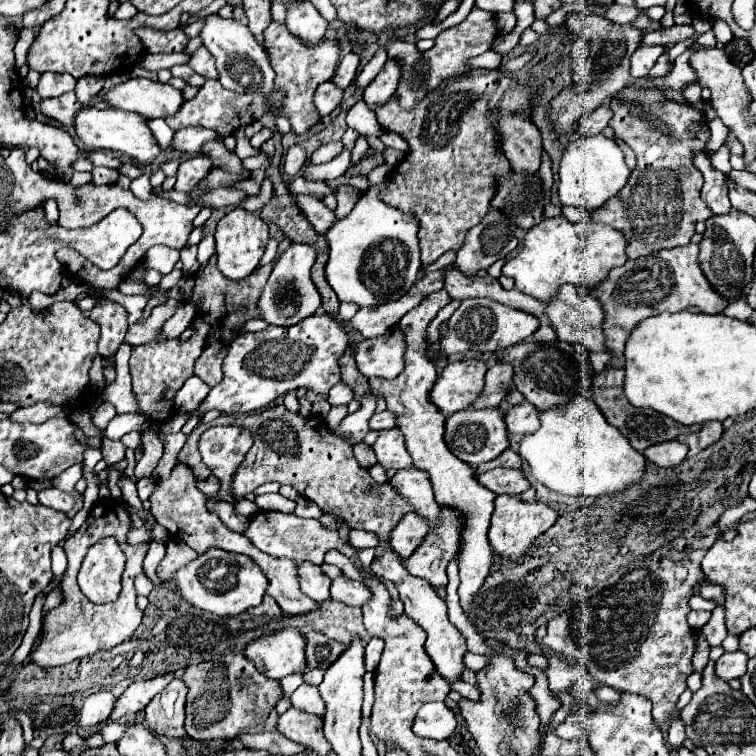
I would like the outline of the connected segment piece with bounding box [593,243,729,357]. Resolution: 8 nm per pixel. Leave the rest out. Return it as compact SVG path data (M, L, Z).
M689 243L683 247L673 247L673 249L663 249L657 253L651 253L647 257L627 261L621 267L611 269L611 275L607 281L603 281L593 293L595 297L603 303L605 309L605 343L613 351L615 357L623 355L623 345L627 337L631 335L633 327L659 313L675 313L675 311L685 311L689 307L701 311L701 313L721 313L727 309L729 301L723 301L711 289L707 277L703 277L699 261L697 261L699 245Z

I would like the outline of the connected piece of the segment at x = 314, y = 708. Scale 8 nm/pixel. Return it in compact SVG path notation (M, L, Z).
M303 682L301 687L297 687L293 691L291 703L295 709L303 709L303 711L319 715L319 717L325 715L325 703L323 703L317 686Z

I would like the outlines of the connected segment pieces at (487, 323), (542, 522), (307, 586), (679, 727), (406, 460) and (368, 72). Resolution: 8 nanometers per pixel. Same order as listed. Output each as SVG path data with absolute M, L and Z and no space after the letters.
M463 299L461 305L455 309L455 313L447 319L445 333L439 339L439 349L443 355L455 355L467 351L493 353L525 341L537 331L537 327L539 327L539 319L525 311L511 309L493 299Z
M499 495L495 499L495 511L491 517L489 543L497 555L501 555L509 561L519 561L523 557L523 553L531 547L531 541L541 537L557 521L557 517L559 515L543 503L537 503L537 501L525 503L525 501L519 501L517 497L511 497L511 495Z
M301 563L297 565L297 573L299 573L299 581L301 581L301 591L311 597L317 603L323 603L327 599L331 599L331 579L323 573L321 567L313 565L313 563Z
M681 719L671 721L667 741L669 741L669 745L671 745L673 749L681 749L681 747L683 747L683 741L685 741L685 727L683 727L683 721L681 721Z
M389 429L381 431L379 439L373 443L377 461L385 469L411 469L411 455L407 453L403 433L399 429Z
M379 49L379 51L373 55L373 59L371 59L371 61L359 71L359 75L355 77L355 87L357 87L357 89L365 89L365 87L381 73L385 61L387 61L387 51L385 51L385 49Z

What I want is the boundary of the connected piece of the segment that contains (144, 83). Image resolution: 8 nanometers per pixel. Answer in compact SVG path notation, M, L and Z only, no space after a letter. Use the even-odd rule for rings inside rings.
M129 79L105 93L103 101L123 111L139 113L147 119L169 117L179 111L185 97L171 85L163 85L151 79Z

